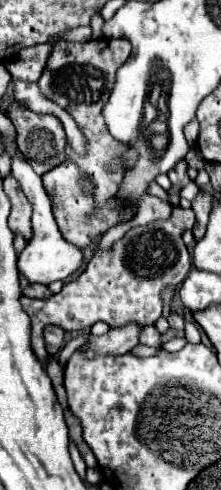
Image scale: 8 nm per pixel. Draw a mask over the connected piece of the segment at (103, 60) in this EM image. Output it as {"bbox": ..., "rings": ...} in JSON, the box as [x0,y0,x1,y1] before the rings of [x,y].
{"bbox":[37,39,131,207],"rings":[[[97,39],[97,41],[85,41],[85,43],[59,41],[47,59],[41,79],[37,81],[43,97],[47,97],[53,103],[57,103],[59,107],[67,109],[67,113],[77,121],[79,129],[83,131],[83,135],[87,139],[87,145],[85,145],[87,151],[83,157],[79,153],[75,153],[73,147],[67,143],[65,161],[73,161],[79,167],[79,171],[91,181],[91,185],[93,185],[91,195],[93,195],[93,201],[97,207],[101,207],[101,203],[105,203],[107,199],[111,199],[117,193],[117,187],[119,187],[121,175],[123,175],[123,169],[119,169],[119,173],[103,171],[103,165],[113,163],[127,147],[111,137],[111,133],[107,131],[107,125],[103,121],[101,109],[109,99],[117,69],[127,61],[129,53],[131,53],[129,41],[115,41],[115,39]]]}

